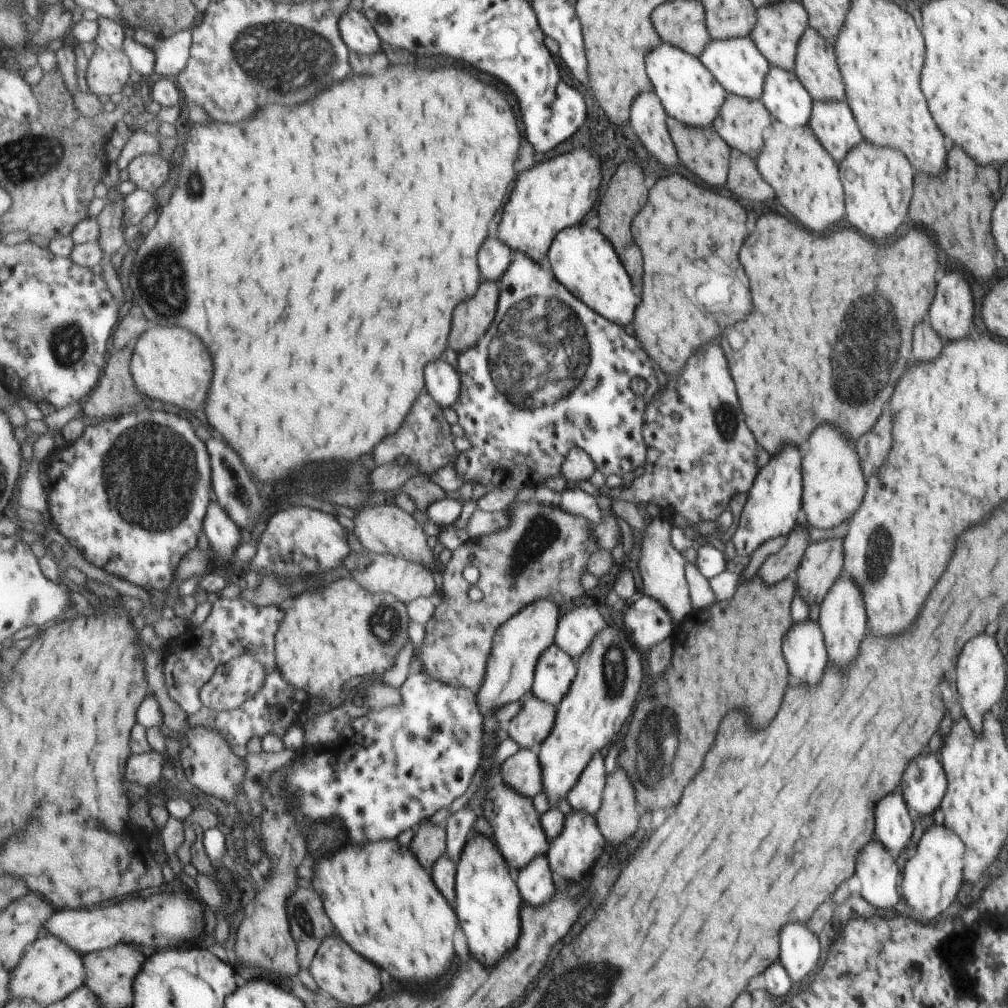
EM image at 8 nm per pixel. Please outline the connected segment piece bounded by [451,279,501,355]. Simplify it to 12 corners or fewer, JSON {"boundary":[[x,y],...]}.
{"boundary":[[485,279],[457,306],[451,348],[479,344],[496,320],[499,282]]}

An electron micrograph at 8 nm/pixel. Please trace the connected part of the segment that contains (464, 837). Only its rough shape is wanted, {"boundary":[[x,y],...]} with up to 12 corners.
{"boundary":[[463,807],[447,822],[448,852],[456,864],[475,836],[479,814]]}

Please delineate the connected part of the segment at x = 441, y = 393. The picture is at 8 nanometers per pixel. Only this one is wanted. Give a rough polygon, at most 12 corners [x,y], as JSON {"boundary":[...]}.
{"boundary":[[447,360],[425,370],[426,388],[439,405],[459,400],[462,378]]}

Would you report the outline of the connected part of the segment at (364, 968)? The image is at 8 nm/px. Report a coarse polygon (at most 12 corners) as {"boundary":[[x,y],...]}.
{"boundary":[[337,932],[309,971],[319,989],[351,1006],[383,990],[381,970]]}

